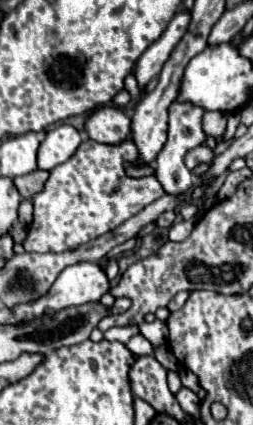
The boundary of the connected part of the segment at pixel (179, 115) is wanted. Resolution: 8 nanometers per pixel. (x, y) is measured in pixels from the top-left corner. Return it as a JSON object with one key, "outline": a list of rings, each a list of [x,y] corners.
{"outline":[[[173,103],[169,107],[169,137],[167,137],[167,145],[163,147],[163,153],[159,153],[159,157],[155,161],[155,167],[157,167],[155,177],[163,185],[165,193],[171,197],[183,195],[193,185],[191,171],[185,167],[183,157],[189,149],[193,149],[205,141],[205,133],[203,133],[203,125],[201,125],[203,113],[205,113],[203,109],[195,109],[195,105],[187,105],[187,103]]]}

